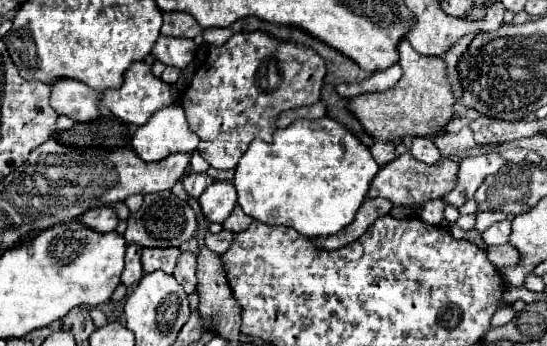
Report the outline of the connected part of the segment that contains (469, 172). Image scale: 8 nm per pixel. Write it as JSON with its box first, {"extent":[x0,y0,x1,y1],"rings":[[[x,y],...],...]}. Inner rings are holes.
{"extent":[442,152,508,206],"rings":[[[496,152],[462,158],[460,172],[458,172],[458,184],[442,200],[450,206],[462,206],[466,200],[470,200],[474,196],[474,192],[480,188],[480,184],[490,174],[498,174],[498,170],[502,170],[502,166],[506,166],[506,164],[508,162]]]}

